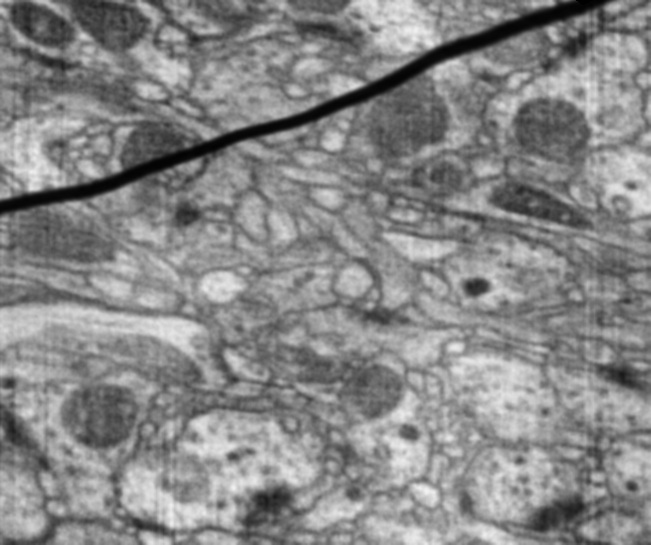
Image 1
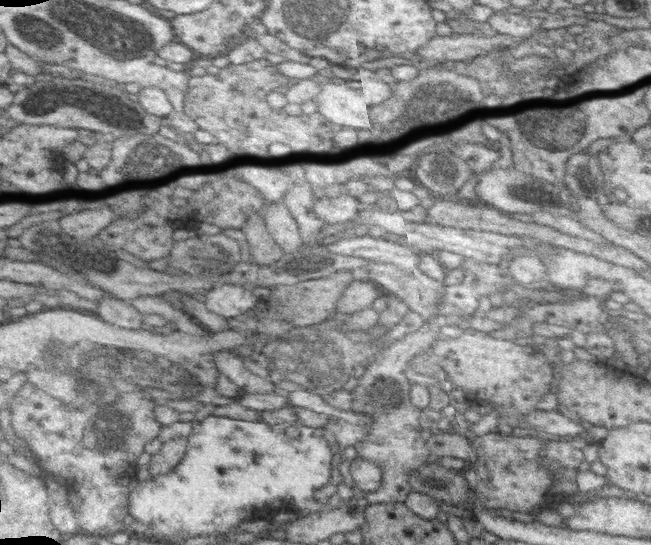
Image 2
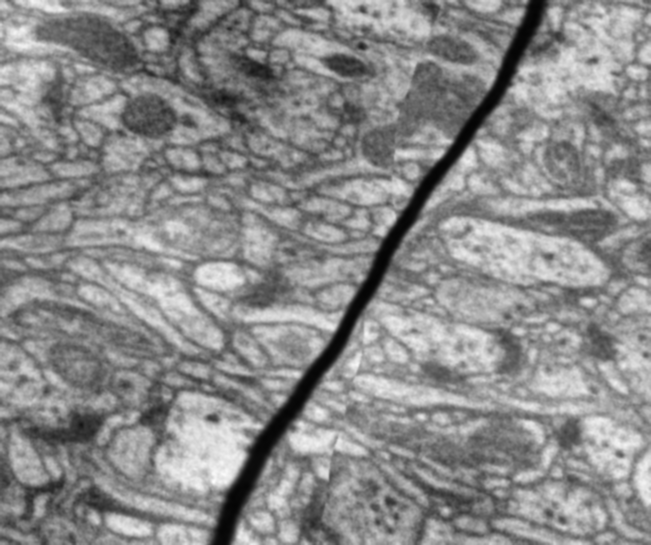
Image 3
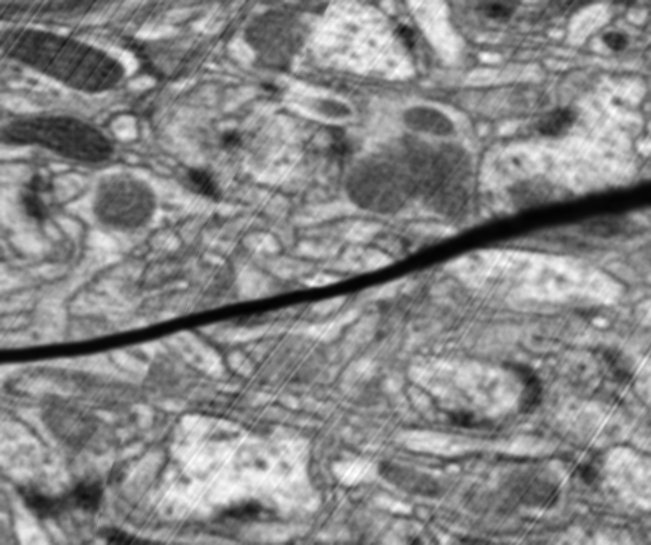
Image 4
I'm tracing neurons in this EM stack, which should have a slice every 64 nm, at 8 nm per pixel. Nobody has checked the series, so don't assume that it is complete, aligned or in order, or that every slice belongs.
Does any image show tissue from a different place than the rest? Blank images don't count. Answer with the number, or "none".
none

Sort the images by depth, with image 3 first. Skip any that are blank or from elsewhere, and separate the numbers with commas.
3, 4, 2, 1

